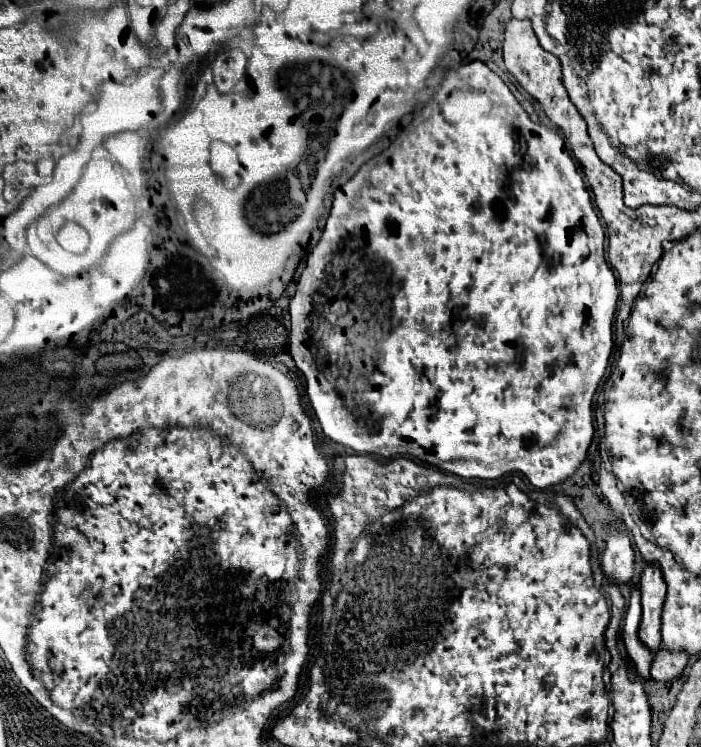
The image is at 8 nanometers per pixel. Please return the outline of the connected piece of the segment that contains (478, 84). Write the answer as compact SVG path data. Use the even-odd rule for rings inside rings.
M468 61L468 63L462 63L462 65L456 65L456 67L448 69L448 73L444 75L436 95L426 105L424 115L416 115L414 121L410 125L406 125L398 133L398 137L392 141L392 145L388 149L384 149L380 155L372 157L372 169L370 169L370 161L364 163L360 167L360 171L344 187L340 187L336 191L334 205L332 205L330 217L326 221L322 239L318 241L318 245L308 255L306 269L300 275L296 295L290 299L290 317L292 317L290 355L292 355L298 371L306 379L306 393L308 393L310 405L316 411L316 417L318 417L326 437L330 437L332 441L342 443L342 445L354 449L356 453L376 453L376 455L382 455L382 457L390 457L390 455L410 455L410 457L414 457L416 455L422 461L426 461L430 465L436 465L436 467L440 467L440 469L444 469L448 473L460 475L464 479L470 479L470 477L496 479L496 477L500 477L504 473L520 471L538 489L546 489L546 487L552 487L552 485L564 481L586 459L586 451L588 451L588 445L590 445L592 435L594 435L594 427L592 427L592 399L594 399L596 387L598 387L598 383L600 383L600 379L602 379L602 375L606 371L606 365L608 365L608 359L610 359L610 353L612 353L612 347L614 347L614 341L612 341L612 319L614 319L616 303L618 303L618 285L616 285L616 277L614 277L612 269L606 265L606 259L604 259L604 229L602 229L602 225L598 221L598 215L592 209L590 193L586 191L584 181L582 181L580 173L576 171L576 165L570 159L570 153L564 147L564 139L560 137L560 141L540 141L540 137L544 137L542 127L532 123L532 119L528 117L524 107L518 103L518 99L512 95L512 91L506 87L506 83L500 79L500 75L496 75L482 61ZM548 249L558 249L558 257L548 257L546 253L552 253Z

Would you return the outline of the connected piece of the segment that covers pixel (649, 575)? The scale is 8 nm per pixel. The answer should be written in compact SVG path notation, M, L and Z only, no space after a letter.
M644 563L644 571L640 575L638 589L642 593L642 623L640 623L640 639L648 643L650 651L660 647L660 611L664 605L666 583L662 579L662 571L658 563Z

